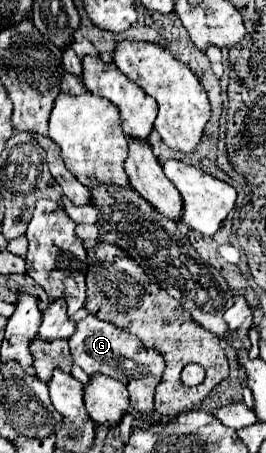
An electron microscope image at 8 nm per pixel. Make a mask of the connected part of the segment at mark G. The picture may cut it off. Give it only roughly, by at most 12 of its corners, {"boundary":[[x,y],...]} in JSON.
{"boundary":[[87,314],[69,338],[73,364],[125,384],[153,412],[165,360],[137,336]]}

